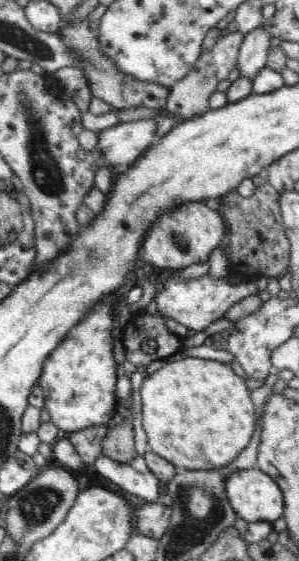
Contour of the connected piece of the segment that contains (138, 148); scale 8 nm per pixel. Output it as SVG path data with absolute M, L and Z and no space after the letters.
M153 120L118 123L101 130L95 149L104 157L105 164L132 164L149 148L155 139Z

